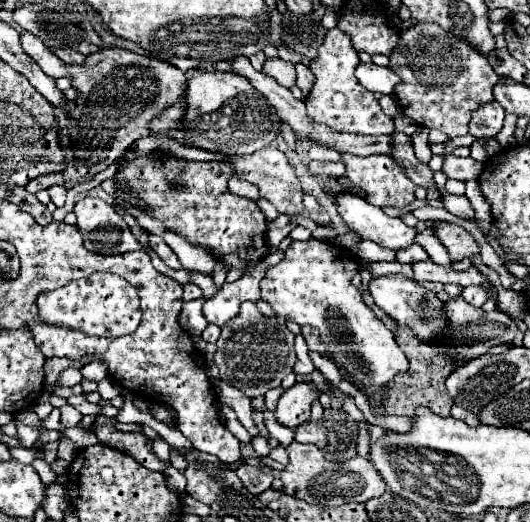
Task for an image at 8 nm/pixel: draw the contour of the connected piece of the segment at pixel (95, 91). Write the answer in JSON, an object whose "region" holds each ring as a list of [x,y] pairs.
{"region":[[[21,32],[21,46],[27,56],[31,56],[45,74],[51,78],[73,76],[73,86],[81,92],[77,98],[77,114],[73,128],[73,116],[69,114],[67,136],[75,144],[75,162],[77,172],[85,178],[93,178],[113,164],[123,152],[139,138],[149,136],[151,120],[159,118],[169,106],[173,106],[185,90],[187,76],[177,66],[153,58],[141,56],[125,48],[105,48],[95,54],[89,54],[85,66],[63,64],[39,38],[31,32]]]}

